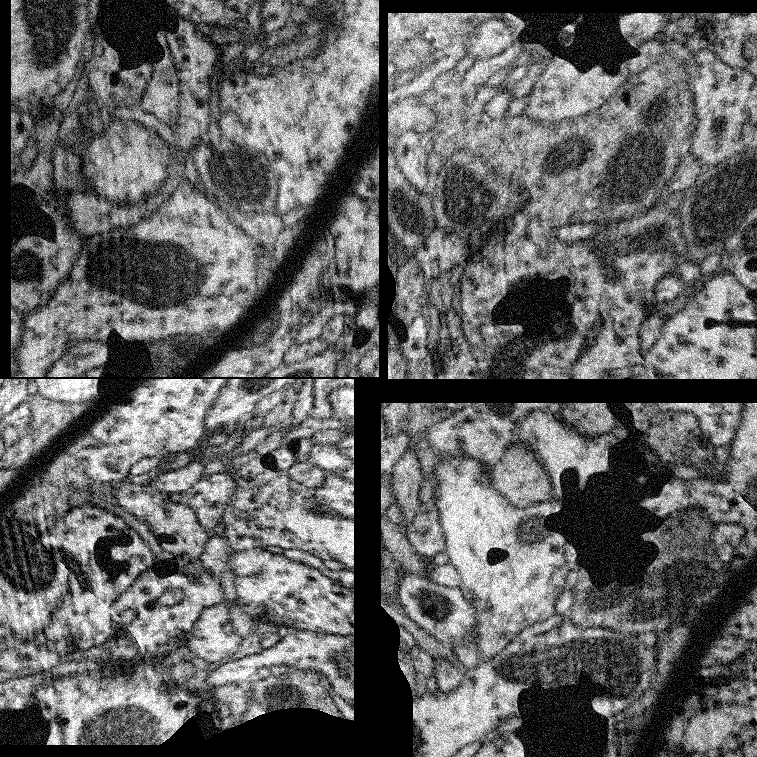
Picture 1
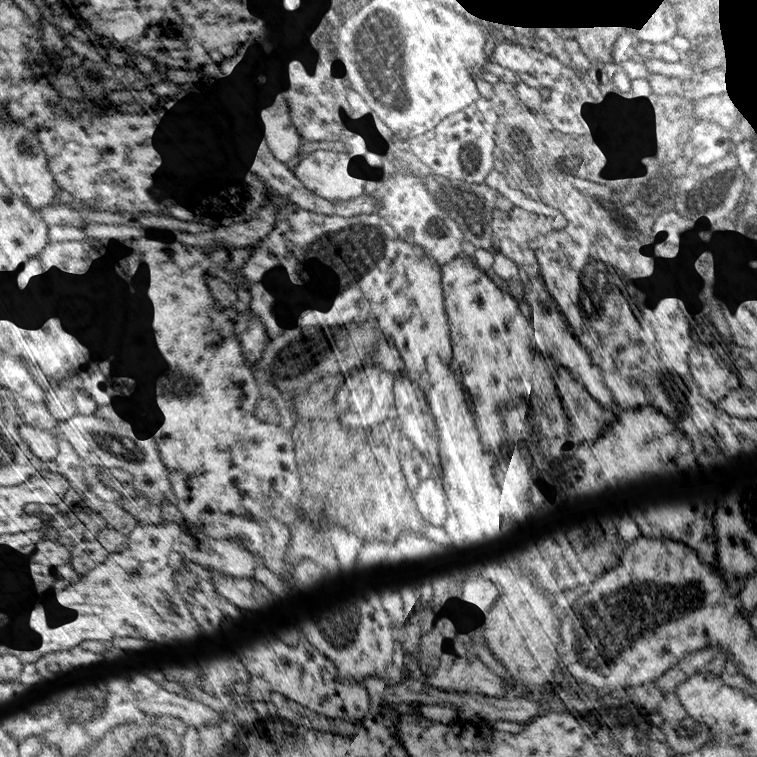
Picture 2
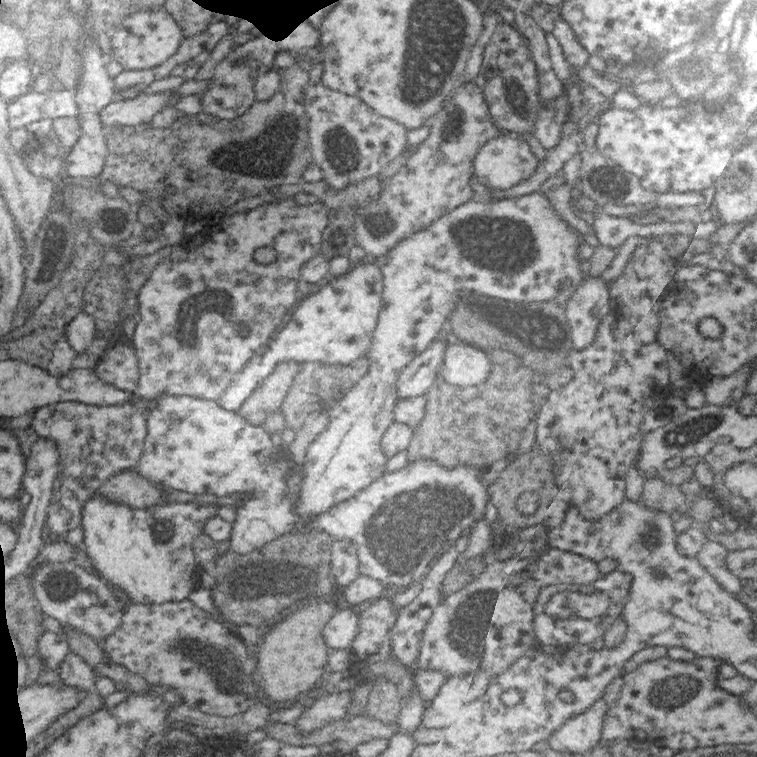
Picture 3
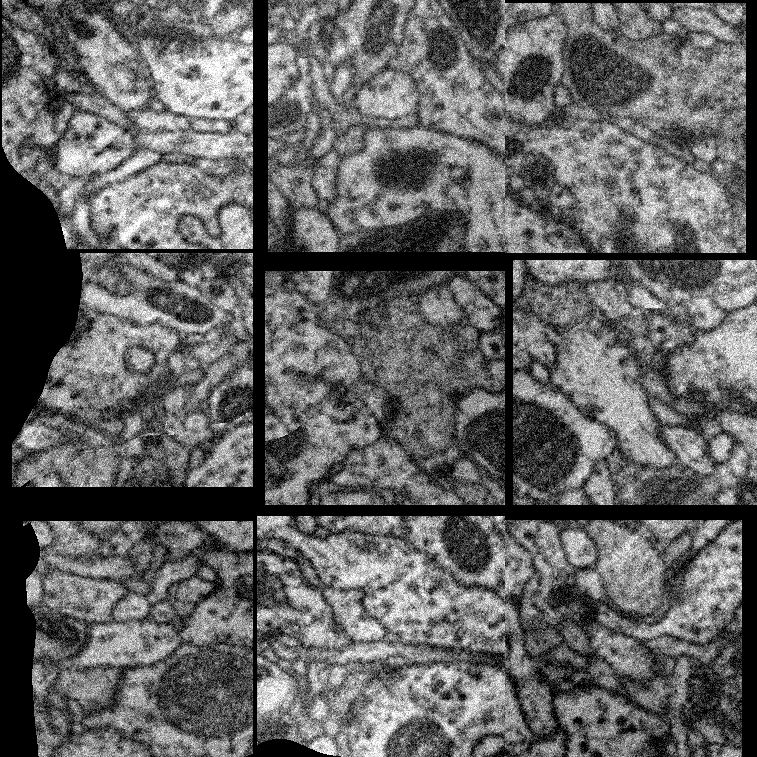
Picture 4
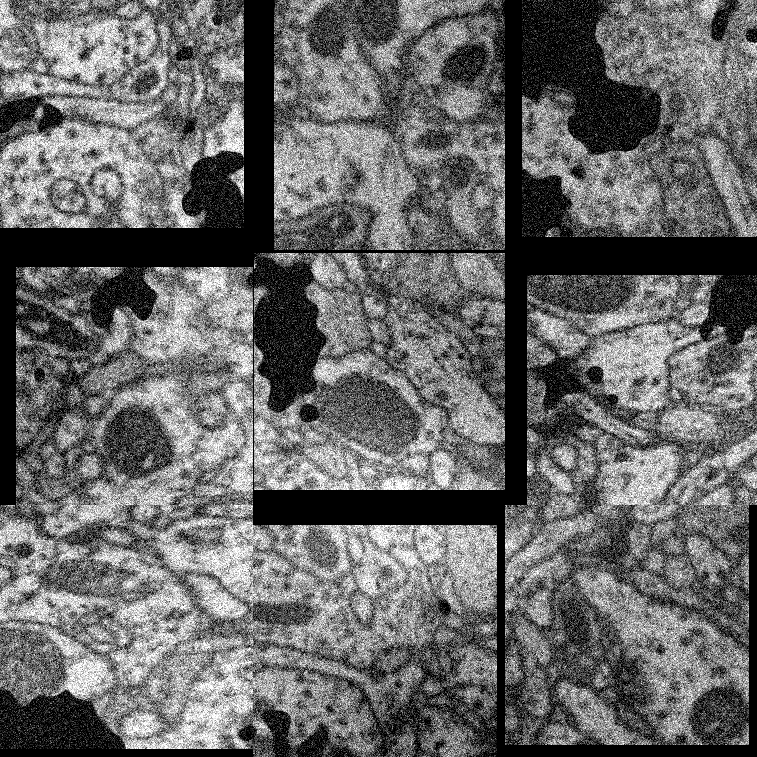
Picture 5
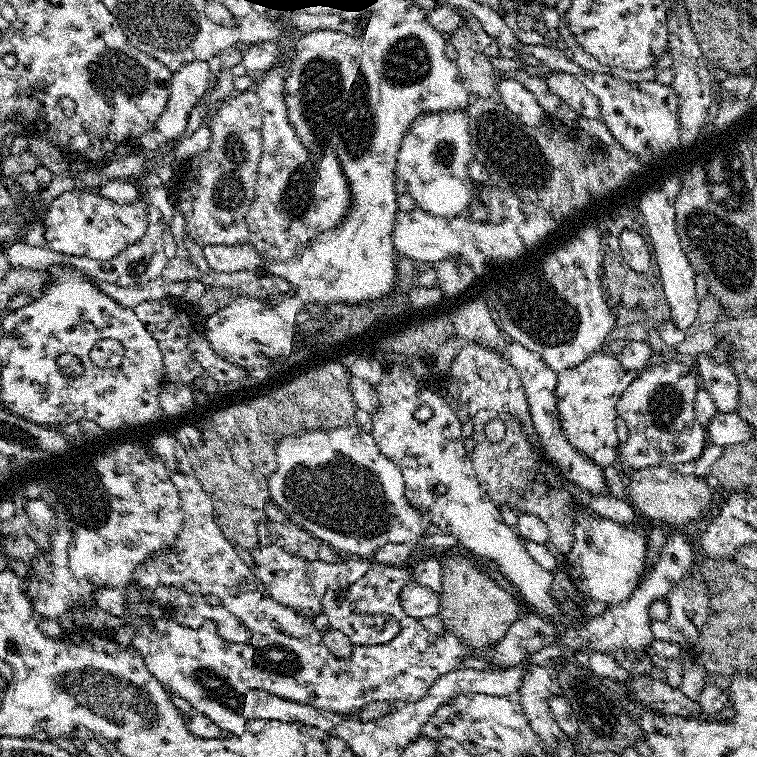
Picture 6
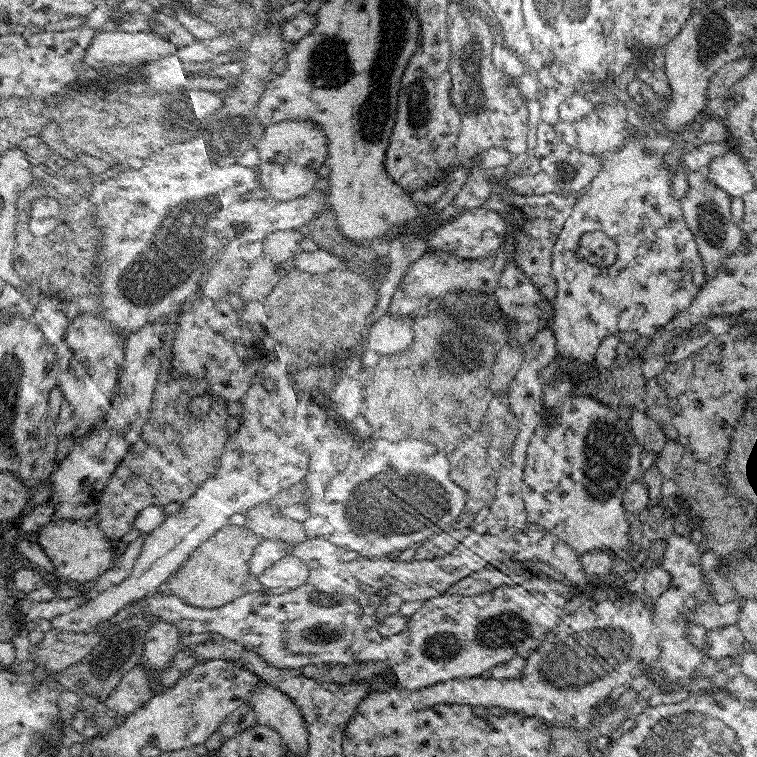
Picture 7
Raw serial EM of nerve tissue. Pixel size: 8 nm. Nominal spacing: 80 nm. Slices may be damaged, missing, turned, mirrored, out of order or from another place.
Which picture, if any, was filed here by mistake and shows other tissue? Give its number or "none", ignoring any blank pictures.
none

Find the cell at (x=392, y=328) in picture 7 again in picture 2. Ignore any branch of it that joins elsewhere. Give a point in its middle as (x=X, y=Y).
(x=365, y=399)

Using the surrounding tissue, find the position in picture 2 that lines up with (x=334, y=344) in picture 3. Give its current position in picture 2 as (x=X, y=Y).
(x=492, y=361)

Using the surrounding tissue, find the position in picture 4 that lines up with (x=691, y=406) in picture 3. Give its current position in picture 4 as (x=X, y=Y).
(x=190, y=286)

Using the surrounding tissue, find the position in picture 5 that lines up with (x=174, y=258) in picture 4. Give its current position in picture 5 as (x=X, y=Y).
(x=54, y=281)

